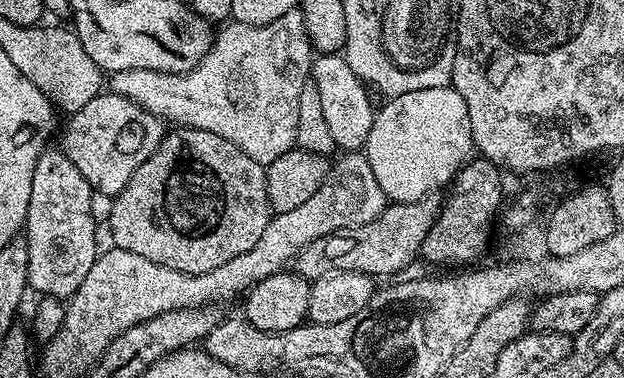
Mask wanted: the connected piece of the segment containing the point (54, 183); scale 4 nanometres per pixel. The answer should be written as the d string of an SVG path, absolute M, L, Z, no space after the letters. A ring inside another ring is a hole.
M46 148L35 164L35 176L31 176L31 200L23 227L30 291L38 290L38 295L68 300L79 284L83 284L99 253L93 198L93 187L65 155L64 149Z

